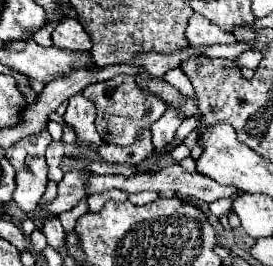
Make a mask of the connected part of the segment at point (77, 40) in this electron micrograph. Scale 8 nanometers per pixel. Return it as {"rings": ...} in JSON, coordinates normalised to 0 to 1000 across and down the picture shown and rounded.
{"rings":[[[238,71],[231,86],[216,86],[194,124],[187,124],[187,154],[201,177],[216,184],[260,184],[260,192],[333,192],[333,132],[297,102],[297,86],[282,71]]]}

